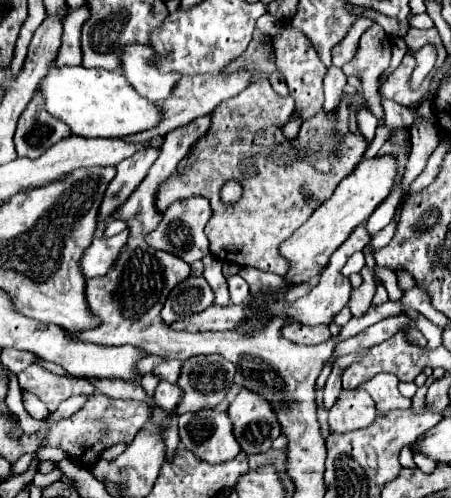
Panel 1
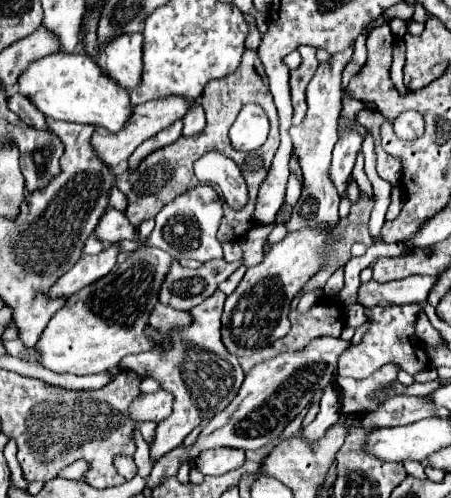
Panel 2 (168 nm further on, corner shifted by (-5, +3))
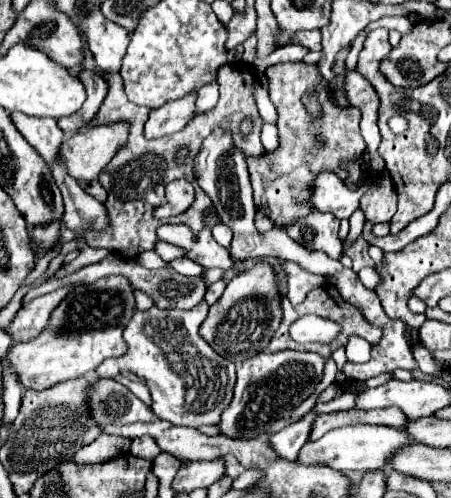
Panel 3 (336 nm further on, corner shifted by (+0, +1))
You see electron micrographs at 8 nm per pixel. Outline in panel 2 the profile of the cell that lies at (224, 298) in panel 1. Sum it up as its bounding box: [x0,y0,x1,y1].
[119,292,243,460]

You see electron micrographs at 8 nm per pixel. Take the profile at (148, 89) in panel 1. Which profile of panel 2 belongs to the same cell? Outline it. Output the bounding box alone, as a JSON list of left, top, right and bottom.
[105,34,141,88]

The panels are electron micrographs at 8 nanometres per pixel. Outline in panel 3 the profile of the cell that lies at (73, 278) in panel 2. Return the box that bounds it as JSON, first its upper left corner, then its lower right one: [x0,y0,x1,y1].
[8,286,72,342]

